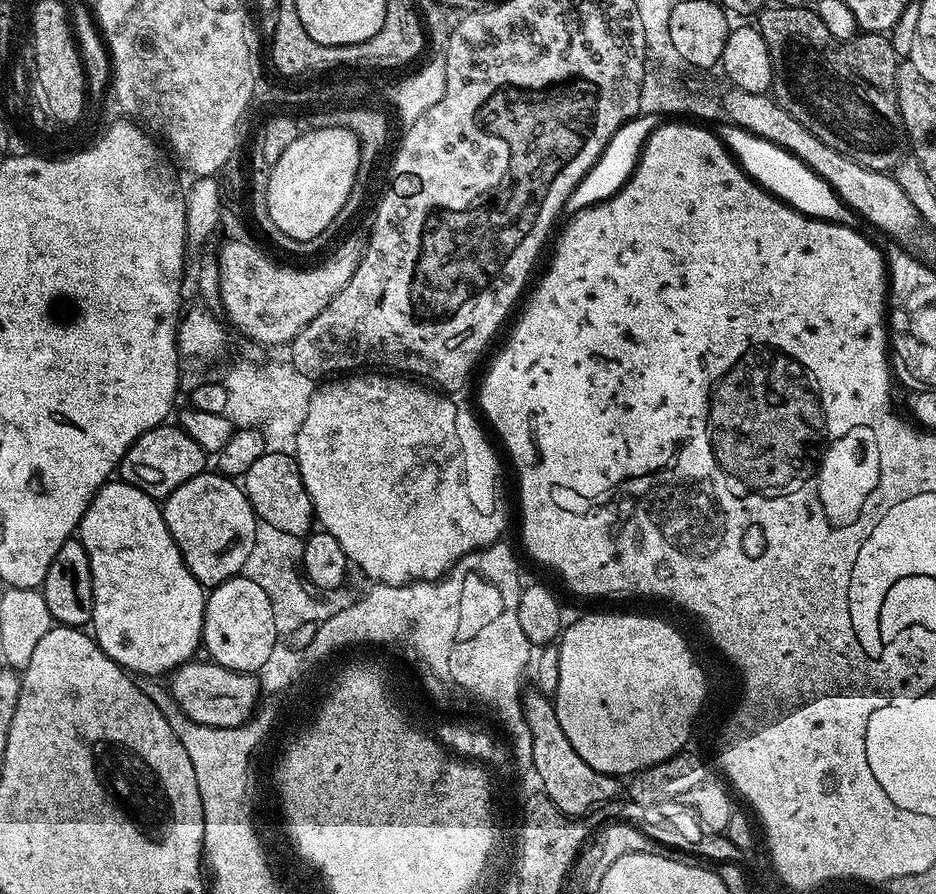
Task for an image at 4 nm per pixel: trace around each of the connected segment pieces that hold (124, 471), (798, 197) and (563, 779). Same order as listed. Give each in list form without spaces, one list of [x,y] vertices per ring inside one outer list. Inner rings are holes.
[[[165,422],[159,428],[152,428],[138,437],[120,459],[118,469],[119,479],[123,483],[136,485],[157,502],[163,501],[171,492],[178,490],[182,482],[194,478],[206,468],[206,454],[202,446],[198,446],[198,442],[194,442],[194,438],[190,438],[190,434],[178,426],[172,425],[171,428],[170,425]]]
[[[730,122],[725,125],[717,127],[717,136],[733,154],[744,172],[765,191],[772,193],[776,199],[783,200],[789,207],[795,208],[796,211],[805,216],[811,216],[813,219],[830,220],[835,224],[846,225],[847,228],[856,228],[859,225],[858,215],[846,207],[835,190],[824,179],[814,174],[809,167],[806,167],[797,156]]]
[[[528,690],[522,696],[526,722],[530,726],[530,739],[534,741],[534,758],[532,768],[540,779],[543,795],[548,796],[566,816],[579,818],[589,812],[615,801],[621,795],[622,784],[617,777],[607,776],[604,772],[594,770],[570,746],[566,734],[556,717],[556,705],[549,697],[537,690]]]

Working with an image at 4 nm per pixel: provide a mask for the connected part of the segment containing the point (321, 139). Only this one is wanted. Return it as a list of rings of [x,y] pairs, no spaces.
[[[313,128],[282,150],[278,162],[268,173],[268,203],[273,229],[292,240],[316,240],[332,228],[339,211],[358,184],[360,139],[347,128]]]

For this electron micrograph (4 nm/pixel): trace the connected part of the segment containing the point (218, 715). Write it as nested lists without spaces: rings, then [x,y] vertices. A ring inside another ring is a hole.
[[[193,659],[181,664],[171,673],[172,689],[170,695],[184,713],[194,722],[211,728],[231,729],[252,719],[261,703],[262,689],[259,679],[246,672],[235,672],[207,659]]]

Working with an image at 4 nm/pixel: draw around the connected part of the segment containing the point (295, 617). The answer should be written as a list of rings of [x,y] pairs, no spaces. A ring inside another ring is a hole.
[[[263,522],[257,523],[254,530],[254,547],[246,557],[243,576],[250,578],[257,586],[266,590],[266,598],[270,598],[270,610],[274,610],[274,626],[277,633],[293,634],[300,627],[318,626],[326,618],[330,618],[334,605],[327,600],[327,595],[313,590],[302,579],[302,561],[304,558],[304,540],[294,534],[286,534],[286,530],[278,530]]]

